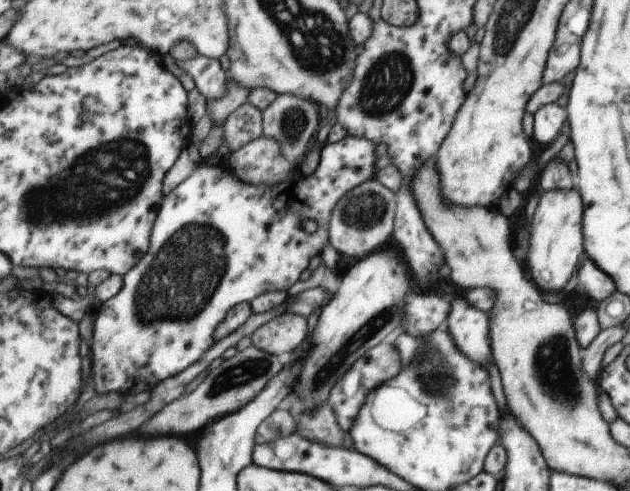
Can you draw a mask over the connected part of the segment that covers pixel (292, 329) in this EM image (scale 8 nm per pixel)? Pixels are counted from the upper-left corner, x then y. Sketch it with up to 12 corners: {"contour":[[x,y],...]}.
{"contour":[[286,312],[250,335],[271,355],[295,352],[309,333],[308,317]]}

